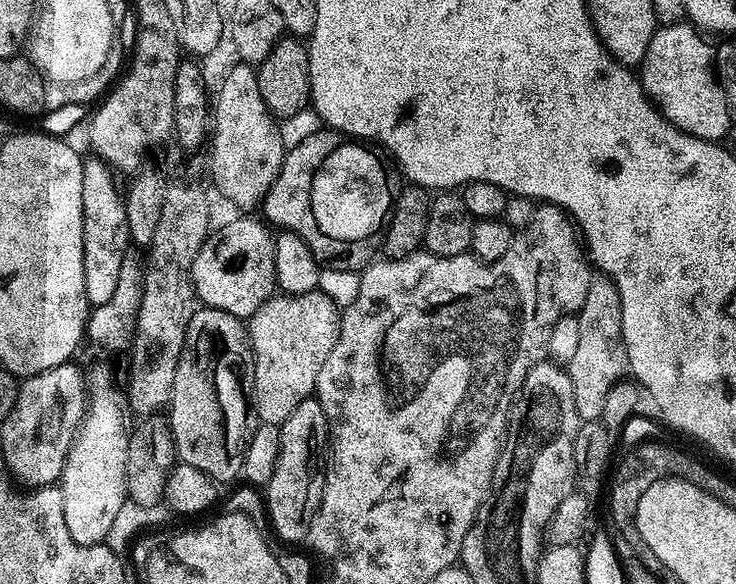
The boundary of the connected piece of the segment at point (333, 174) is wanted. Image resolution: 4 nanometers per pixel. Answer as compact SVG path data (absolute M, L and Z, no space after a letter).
M345 142L341 149L334 150L334 154L330 154L328 164L325 164L320 176L317 176L315 192L311 194L316 207L318 226L327 235L331 235L333 238L342 238L345 244L351 239L369 235L377 226L387 225L392 205L396 203L397 173L394 171L393 165L383 155L378 158L378 164L372 160L372 155L367 143L360 142L360 150L356 150L356 142Z

